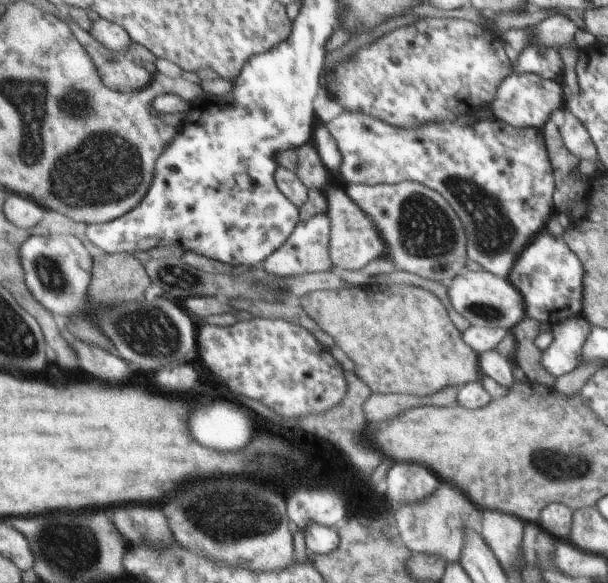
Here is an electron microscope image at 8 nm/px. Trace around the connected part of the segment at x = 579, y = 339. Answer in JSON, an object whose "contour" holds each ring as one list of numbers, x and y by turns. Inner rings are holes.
{"contour":[[575,316,553,323,554,341,543,350,541,363,555,377,572,372,583,360,582,347,591,333,591,324]]}

